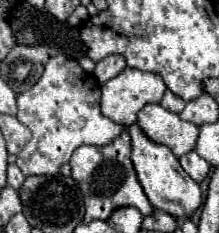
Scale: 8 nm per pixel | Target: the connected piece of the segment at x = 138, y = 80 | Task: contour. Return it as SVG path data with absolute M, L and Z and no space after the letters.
M126 67L120 75L102 85L104 117L130 127L136 123L136 113L148 103L160 103L166 85L158 73L146 73Z

